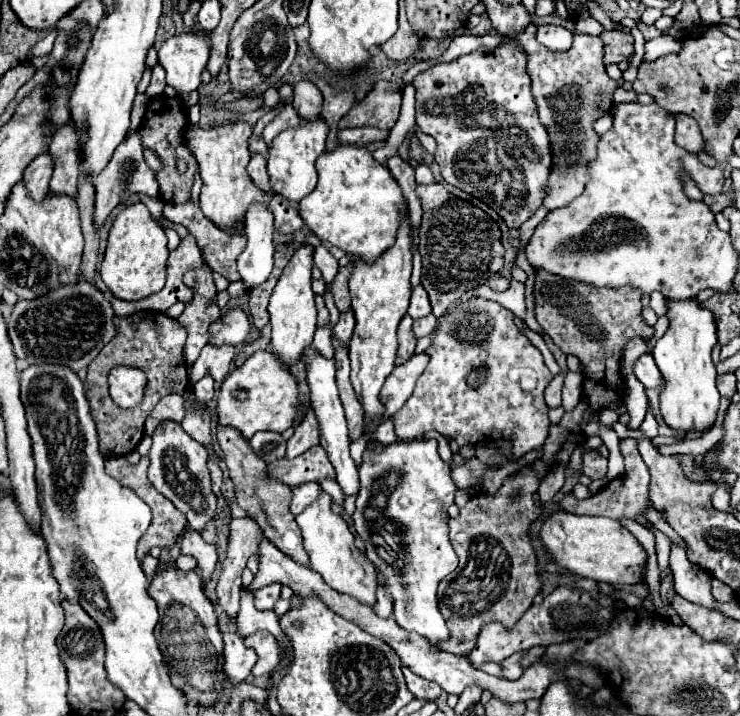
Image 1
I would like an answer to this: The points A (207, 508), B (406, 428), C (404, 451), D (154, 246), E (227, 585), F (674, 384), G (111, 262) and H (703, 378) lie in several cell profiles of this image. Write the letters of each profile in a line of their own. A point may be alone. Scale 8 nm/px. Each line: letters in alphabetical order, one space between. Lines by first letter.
A
B
C
D G
E
F H

